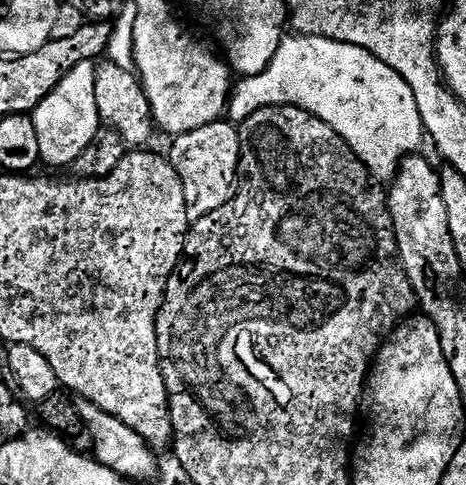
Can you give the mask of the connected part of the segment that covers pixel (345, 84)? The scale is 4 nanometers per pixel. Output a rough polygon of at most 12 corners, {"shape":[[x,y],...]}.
{"shape":[[286,35],[236,81],[240,122],[293,104],[327,122],[378,182],[426,130],[375,54]]}

